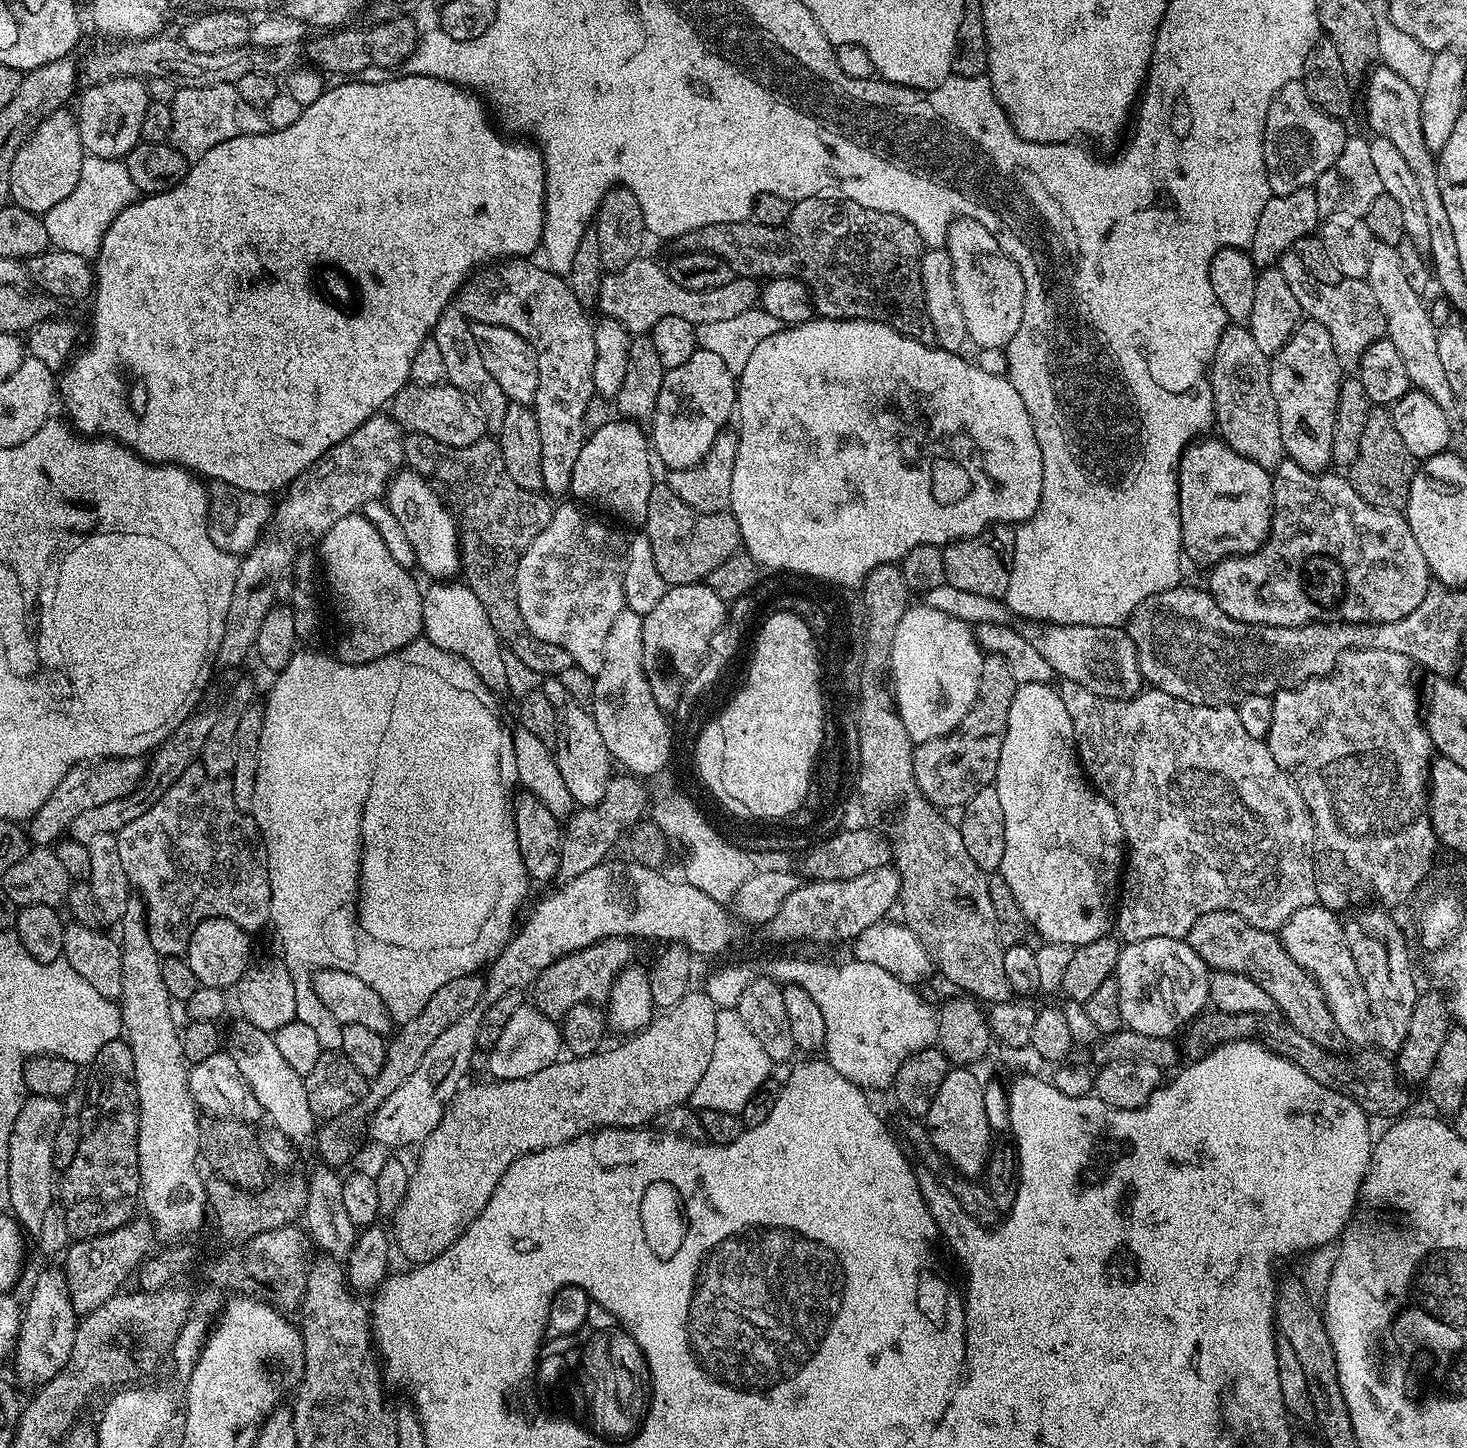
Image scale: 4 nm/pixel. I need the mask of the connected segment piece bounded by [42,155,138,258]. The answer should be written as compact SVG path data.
M85 155L78 186L74 186L69 197L62 198L58 206L43 213L42 219L49 245L55 251L66 254L89 258L99 256L102 238L110 222L114 222L114 218L118 218L118 214L122 214L122 210L126 210L136 199L138 193L134 186L134 178L130 178L130 170L126 170L123 160Z

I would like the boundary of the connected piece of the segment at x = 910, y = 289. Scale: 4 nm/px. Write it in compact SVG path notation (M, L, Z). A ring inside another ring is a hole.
M827 195L811 196L793 203L790 218L786 218L784 225L766 226L754 218L707 224L682 234L678 244L679 251L684 254L704 252L707 256L719 256L740 276L798 278L811 292L815 315L820 318L892 322L895 316L904 316L911 308L919 309L924 303L920 260L926 245L918 230L898 214L870 210L866 206L858 206L858 202L853 200L829 198Z

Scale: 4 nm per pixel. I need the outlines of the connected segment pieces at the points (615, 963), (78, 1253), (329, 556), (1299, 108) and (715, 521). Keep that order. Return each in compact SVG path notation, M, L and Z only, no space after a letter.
M628 938L603 940L594 946L586 946L569 956L558 958L536 979L535 1007L553 1018L562 1018L570 1009L579 1004L603 1005L612 992L614 982L620 973L633 963L633 941Z
M133 1218L106 1234L86 1236L68 1245L62 1256L62 1267L64 1277L68 1280L68 1295L72 1298L72 1305L77 1314L98 1310L98 1306L117 1295L125 1287L123 1284L127 1282L128 1275L131 1272L133 1275L153 1251L151 1248L154 1225L151 1219L140 1219Z
M351 512L338 518L338 522L319 537L318 544L328 584L336 595L340 624L344 627L334 649L339 659L345 664L374 662L421 639L424 630L422 588L416 585L413 573L394 560L378 530L364 515Z
M1300 82L1288 84L1272 100L1264 127L1264 161L1270 190L1277 196L1315 185L1320 175L1340 157L1346 139L1337 117L1324 112L1308 97Z
M664 482L652 485L642 528L654 550L654 566L670 586L707 581L710 572L742 548L740 527L731 511L695 512Z

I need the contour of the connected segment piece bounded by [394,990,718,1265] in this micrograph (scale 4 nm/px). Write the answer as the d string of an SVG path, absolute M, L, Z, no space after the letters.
M693 990L686 994L686 998L678 1006L674 1006L667 1009L663 1014L657 1015L648 1027L629 1035L625 1039L628 1041L625 1044L618 1045L617 1048L610 1049L611 1047L609 1047L607 1050L598 1051L592 1056L561 1058L555 1064L546 1066L546 1070L538 1070L538 1074L530 1074L530 1078L493 1079L491 1082L488 1082L492 1084L476 1084L473 1088L468 1088L469 1086L461 1087L460 1091L456 1093L456 1097L452 1099L452 1103L445 1110L444 1116L438 1122L436 1129L425 1138L423 1144L419 1145L420 1161L417 1162L416 1169L414 1167L411 1169L408 1193L404 1196L400 1209L394 1214L394 1220L396 1220L396 1232L394 1228L395 1247L397 1244L400 1247L401 1254L406 1259L412 1260L408 1262L411 1262L413 1265L425 1264L428 1260L433 1260L438 1254L445 1252L465 1232L470 1226L470 1222L474 1222L474 1218L478 1218L482 1214L482 1210L486 1206L486 1202L490 1202L490 1198L494 1194L502 1174L506 1174L506 1170L510 1170L512 1163L519 1156L523 1156L525 1152L537 1152L543 1148L565 1144L571 1140L577 1140L580 1136L595 1133L601 1128L642 1128L651 1125L663 1111L670 1110L671 1107L687 1105L692 1099L694 1090L698 1090L698 1082L702 1082L702 1076L709 1069L710 1060L714 1058L717 1011L716 1004L709 998L707 991L700 990L699 992L699 990Z

